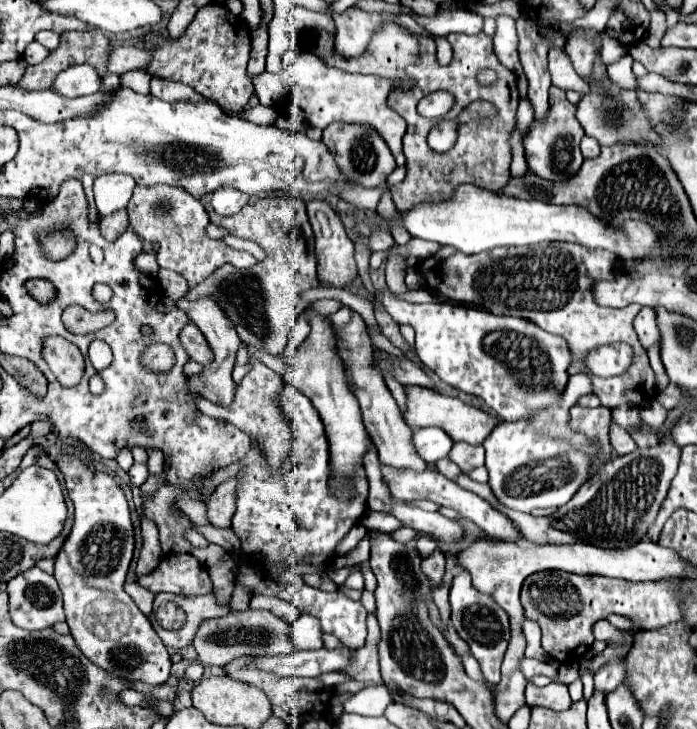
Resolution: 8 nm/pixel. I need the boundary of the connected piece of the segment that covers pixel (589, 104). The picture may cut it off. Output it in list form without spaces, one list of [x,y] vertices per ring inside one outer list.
[[[632,90],[618,92],[610,98],[602,96],[600,92],[584,94],[576,106],[576,118],[582,124],[586,136],[596,138],[600,146],[612,146],[616,142],[634,142],[634,144],[652,144],[652,146],[660,144],[660,138],[654,132],[652,122],[646,118],[642,104],[636,98],[636,92]]]

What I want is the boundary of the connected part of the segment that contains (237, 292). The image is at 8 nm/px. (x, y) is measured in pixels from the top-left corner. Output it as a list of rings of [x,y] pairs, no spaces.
[[[202,196],[200,202],[204,204],[210,222],[228,228],[234,236],[258,242],[266,250],[268,258],[248,270],[238,270],[232,264],[218,268],[214,276],[208,276],[202,284],[192,288],[192,300],[198,296],[210,296],[232,318],[242,342],[252,350],[266,350],[274,356],[282,354],[294,320],[308,308],[308,302],[300,302],[298,292],[316,286],[314,233],[305,203],[298,198],[260,198],[232,216],[214,216],[208,196]]]

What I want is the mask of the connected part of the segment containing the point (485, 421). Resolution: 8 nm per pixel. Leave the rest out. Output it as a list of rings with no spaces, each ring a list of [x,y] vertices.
[[[406,386],[406,396],[408,396],[408,410],[404,412],[404,420],[408,426],[412,426],[412,428],[438,426],[438,428],[446,430],[450,434],[450,438],[456,442],[468,442],[468,444],[478,446],[500,424],[498,418],[482,412],[480,408],[468,406],[460,398],[450,398],[436,390],[424,388],[424,386]]]

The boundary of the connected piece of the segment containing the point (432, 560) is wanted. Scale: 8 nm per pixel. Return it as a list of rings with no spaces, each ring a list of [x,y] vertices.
[[[436,550],[430,558],[426,558],[422,562],[422,572],[430,580],[432,590],[438,588],[440,582],[442,582],[442,578],[444,578],[444,572],[446,572],[446,558],[444,558],[444,554],[440,550]]]

